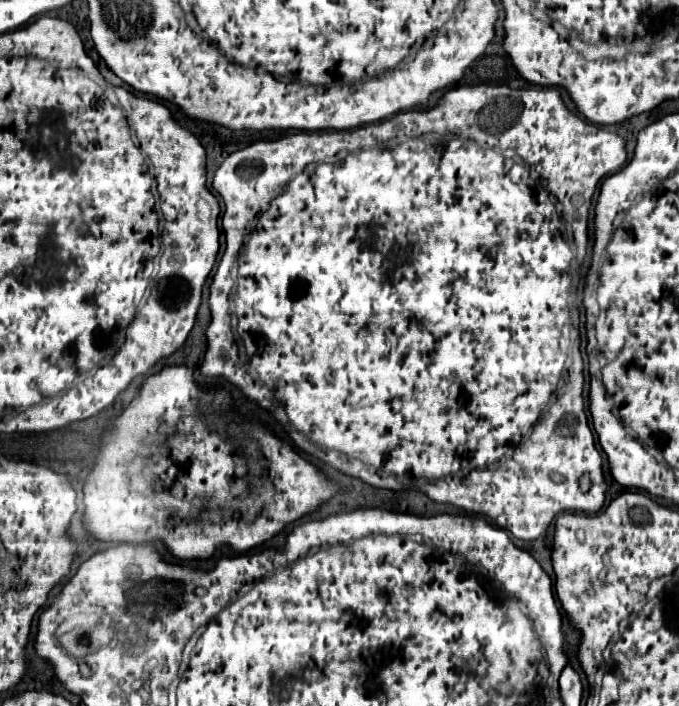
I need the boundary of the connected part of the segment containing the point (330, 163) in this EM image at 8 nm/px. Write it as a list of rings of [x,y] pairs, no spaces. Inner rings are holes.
[[[477,84],[477,86],[457,86],[449,92],[443,94],[443,98],[437,102],[437,106],[429,108],[429,110],[413,110],[413,112],[401,112],[401,114],[395,114],[393,118],[387,118],[379,124],[369,124],[369,126],[361,126],[361,128],[355,128],[350,130],[331,130],[331,132],[297,132],[297,134],[289,134],[281,136],[273,142],[255,142],[255,144],[249,144],[247,148],[243,150],[237,150],[233,154],[229,154],[223,164],[217,168],[215,172],[215,178],[213,178],[213,188],[215,192],[221,194],[223,202],[225,202],[225,212],[223,212],[223,230],[225,230],[226,237],[226,248],[219,266],[217,266],[217,272],[213,276],[213,282],[209,286],[209,308],[211,308],[211,322],[205,330],[205,338],[207,338],[207,352],[205,352],[205,358],[203,358],[203,364],[201,364],[201,374],[205,378],[223,378],[227,382],[231,382],[233,386],[239,388],[239,392],[255,402],[257,406],[265,408],[265,410],[271,410],[273,406],[273,392],[275,392],[275,398],[279,404],[283,404],[285,412],[287,412],[287,418],[291,422],[291,426],[295,430],[299,430],[301,434],[305,434],[307,438],[311,438],[311,442],[315,444],[309,444],[309,440],[305,440],[305,436],[301,436],[299,432],[295,432],[295,446],[298,450],[323,462],[327,462],[331,468],[335,468],[337,472],[343,472],[347,476],[353,476],[353,478],[361,478],[363,482],[375,486],[375,488],[387,488],[387,490],[403,490],[403,488],[413,488],[413,490],[419,490],[423,494],[427,494],[431,500],[435,502],[441,502],[441,504],[453,504],[457,508],[461,508],[463,512],[467,514],[477,514],[477,516],[485,516],[489,520],[493,520],[497,526],[509,530],[515,538],[519,540],[535,540],[539,538],[547,528],[549,524],[553,522],[553,518],[559,514],[559,512],[585,512],[585,514],[597,514],[603,504],[605,504],[605,494],[607,494],[607,482],[605,482],[605,476],[603,476],[603,460],[601,460],[601,454],[597,452],[595,448],[595,438],[589,430],[589,424],[587,424],[587,414],[585,414],[585,408],[583,408],[583,358],[581,358],[581,352],[577,346],[571,348],[571,340],[569,340],[569,334],[571,334],[571,316],[569,316],[569,306],[567,306],[567,300],[569,300],[569,290],[571,290],[571,272],[569,272],[569,264],[571,260],[575,258],[573,254],[573,248],[571,248],[571,240],[567,236],[567,230],[561,222],[561,212],[557,210],[557,206],[551,204],[551,194],[549,190],[545,188],[545,184],[537,182],[531,174],[529,174],[529,166],[525,166],[523,162],[503,154],[503,150],[509,150],[513,148],[525,162],[529,162],[531,166],[535,166],[535,170],[541,174],[541,178],[545,178],[547,182],[547,188],[563,202],[563,200],[571,200],[573,196],[581,196],[585,204],[591,204],[591,196],[597,188],[597,184],[601,182],[603,176],[611,174],[611,172],[617,172],[619,168],[623,168],[625,160],[627,160],[627,150],[625,150],[625,140],[615,134],[615,132],[609,132],[609,130],[603,130],[603,128],[595,128],[595,124],[589,124],[585,122],[583,118],[575,116],[563,102],[559,90],[555,88],[527,88],[527,90],[513,90],[509,86],[495,86],[495,84]],[[236,264],[239,264],[239,276],[237,276],[237,288],[235,288],[235,316],[237,316],[237,326],[235,326],[235,332],[239,334],[243,346],[245,346],[245,356],[247,356],[247,364],[253,372],[257,372],[259,380],[265,384],[265,386],[271,386],[273,392],[269,392],[269,388],[265,388],[263,384],[257,384],[257,376],[253,376],[253,372],[249,372],[249,368],[245,368],[239,360],[239,352],[237,348],[233,348],[233,332],[231,327],[232,311],[229,310],[231,290],[233,288],[233,279],[231,278],[231,269]],[[559,394],[559,404],[549,404],[551,398]]]

